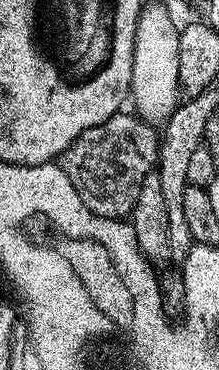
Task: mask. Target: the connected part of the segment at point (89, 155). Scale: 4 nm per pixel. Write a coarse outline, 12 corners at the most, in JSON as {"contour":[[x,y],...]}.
{"contour":[[133,113],[60,155],[96,216],[133,215],[159,131]]}

